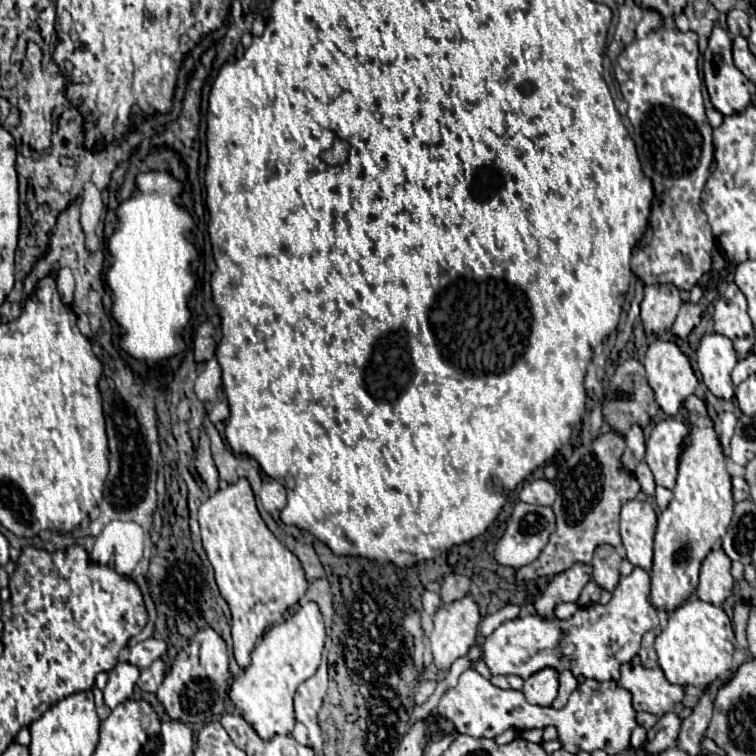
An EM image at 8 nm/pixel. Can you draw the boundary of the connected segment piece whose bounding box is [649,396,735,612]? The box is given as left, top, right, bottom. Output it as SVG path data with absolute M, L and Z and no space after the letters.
M689 396L685 406L691 414L693 428L683 446L675 496L657 522L649 588L649 602L653 602L657 610L663 608L667 612L673 612L687 602L697 590L701 562L711 552L713 544L727 532L735 504L731 498L731 478L725 468L725 454L713 430L713 420L707 414L705 402L697 396Z

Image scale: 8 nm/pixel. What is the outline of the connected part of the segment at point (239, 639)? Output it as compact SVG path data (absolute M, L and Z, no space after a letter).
M239 478L235 484L215 492L215 496L203 502L199 508L199 524L203 550L215 570L219 592L231 610L235 660L241 668L247 668L257 636L263 634L265 628L281 624L287 608L305 596L309 584L297 556L285 550L265 526L255 506L251 484L245 478Z

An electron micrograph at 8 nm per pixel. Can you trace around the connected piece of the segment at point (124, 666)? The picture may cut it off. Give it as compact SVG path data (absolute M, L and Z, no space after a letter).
M119 662L111 672L109 672L109 682L103 690L105 696L105 706L115 708L117 704L125 702L131 698L135 682L139 678L139 668L127 662Z

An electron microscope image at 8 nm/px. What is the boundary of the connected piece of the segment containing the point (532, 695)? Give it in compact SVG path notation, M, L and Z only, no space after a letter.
M543 668L525 680L523 694L529 704L551 706L551 702L557 696L557 688L559 688L559 674L553 668Z

